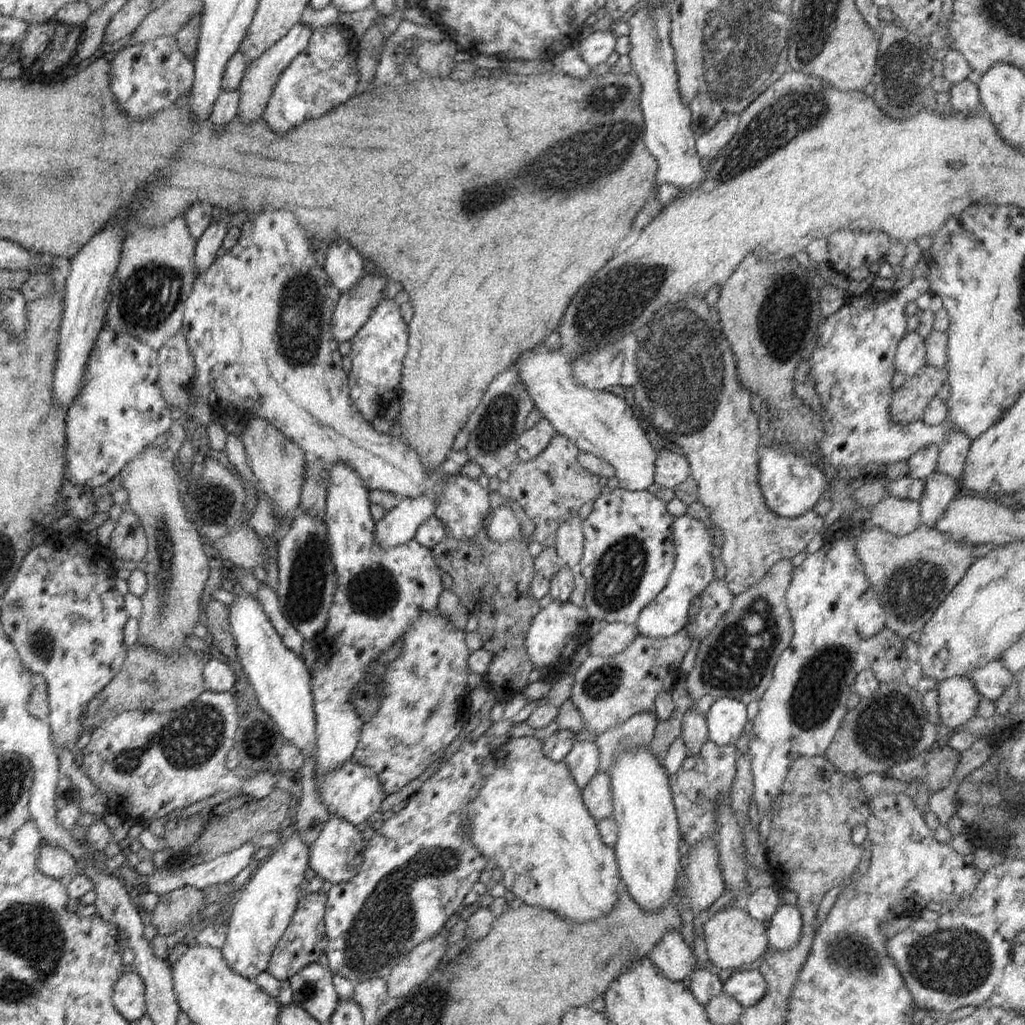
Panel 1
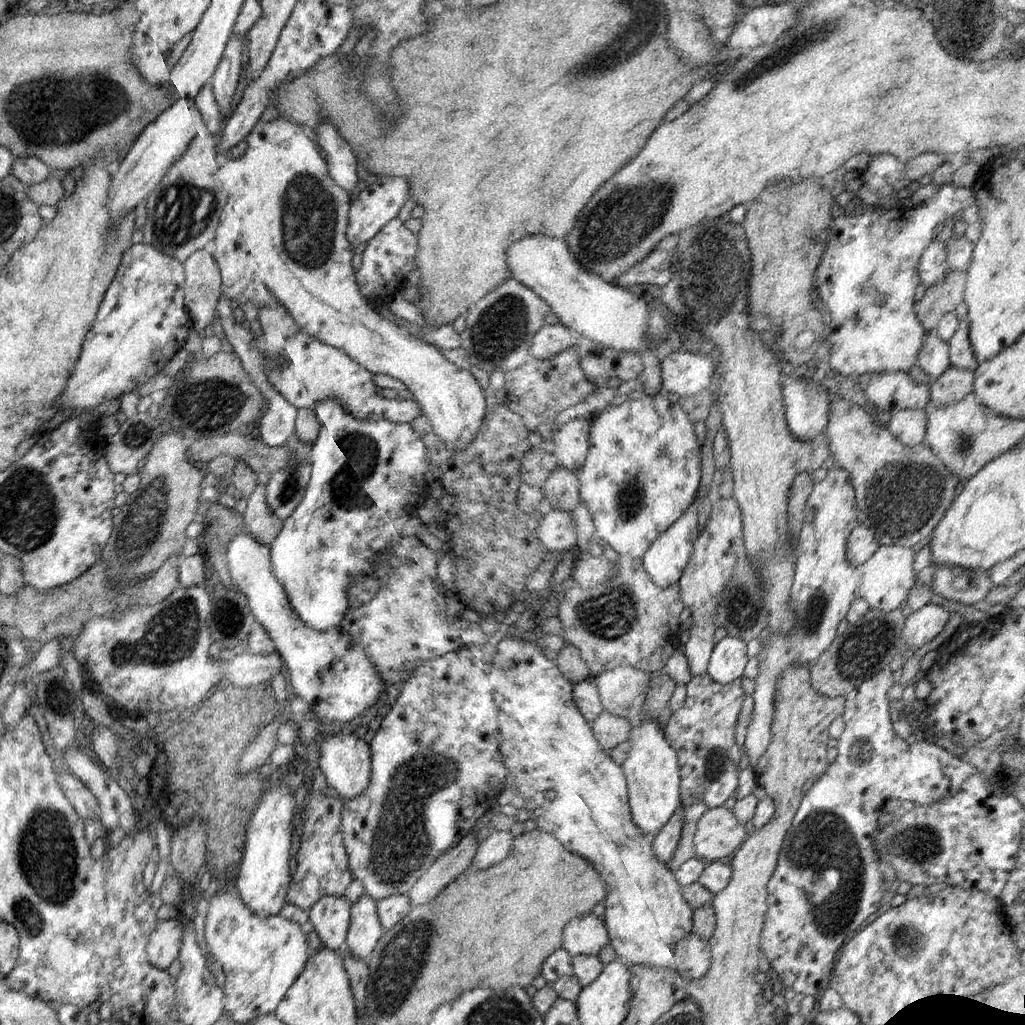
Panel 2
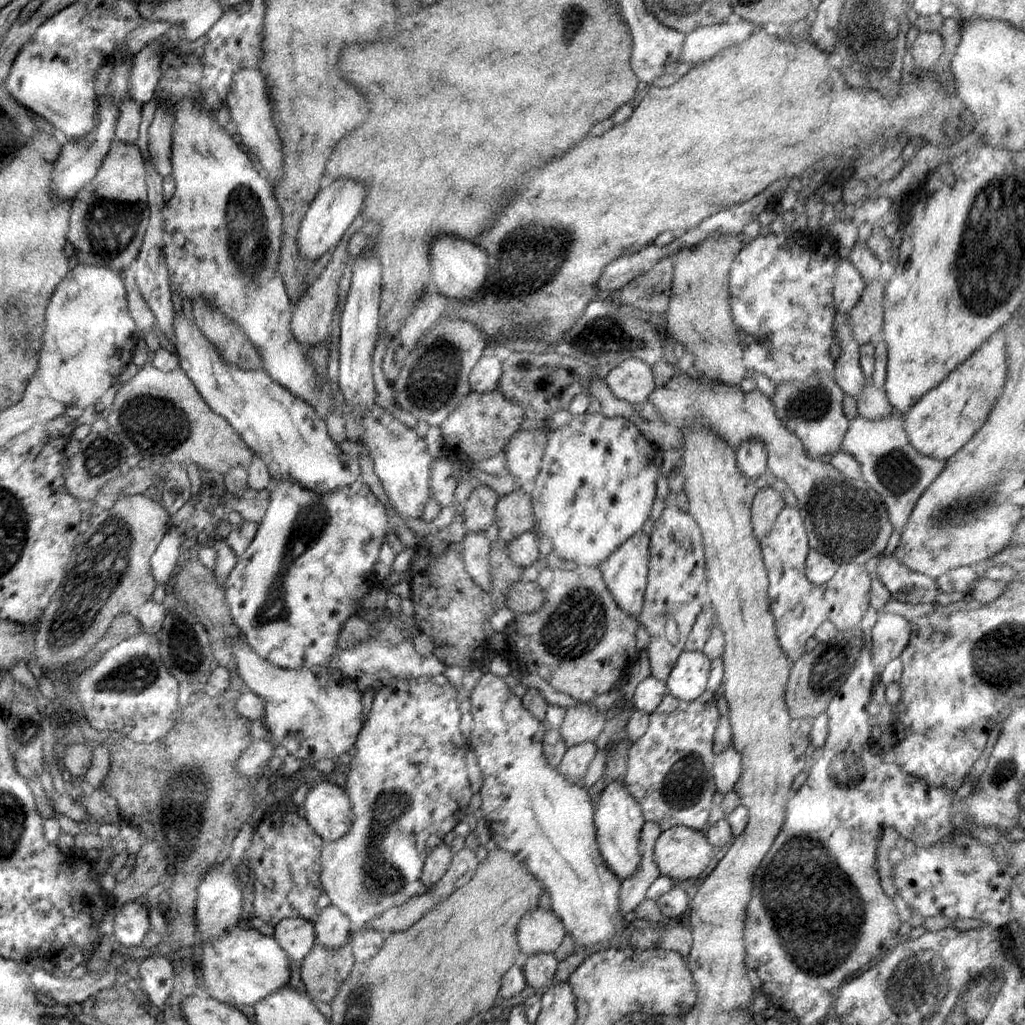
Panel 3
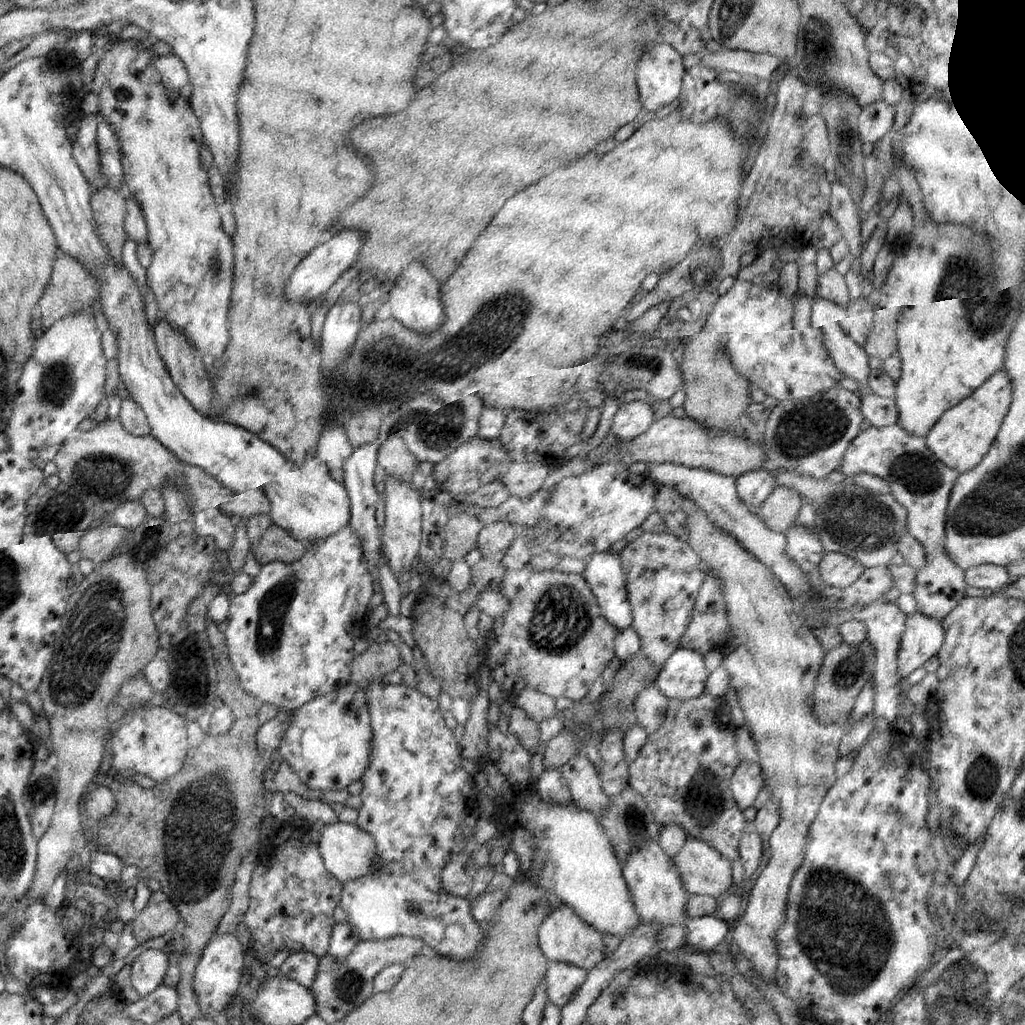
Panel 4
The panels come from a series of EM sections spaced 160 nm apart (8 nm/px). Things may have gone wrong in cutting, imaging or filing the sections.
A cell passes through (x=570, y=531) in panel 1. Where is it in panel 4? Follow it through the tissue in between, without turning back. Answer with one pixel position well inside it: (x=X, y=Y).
(x=524, y=479)

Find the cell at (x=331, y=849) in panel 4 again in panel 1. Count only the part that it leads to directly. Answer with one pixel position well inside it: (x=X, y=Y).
(x=338, y=853)

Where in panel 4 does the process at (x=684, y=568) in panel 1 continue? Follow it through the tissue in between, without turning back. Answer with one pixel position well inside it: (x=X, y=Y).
(x=605, y=576)

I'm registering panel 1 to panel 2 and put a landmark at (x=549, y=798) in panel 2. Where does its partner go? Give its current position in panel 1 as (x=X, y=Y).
(x=535, y=872)

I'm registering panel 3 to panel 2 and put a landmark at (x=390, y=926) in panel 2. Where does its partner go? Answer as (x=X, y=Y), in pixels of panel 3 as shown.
(x=358, y=953)

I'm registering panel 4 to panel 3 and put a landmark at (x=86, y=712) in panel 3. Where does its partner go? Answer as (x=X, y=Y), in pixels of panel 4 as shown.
(x=97, y=756)

